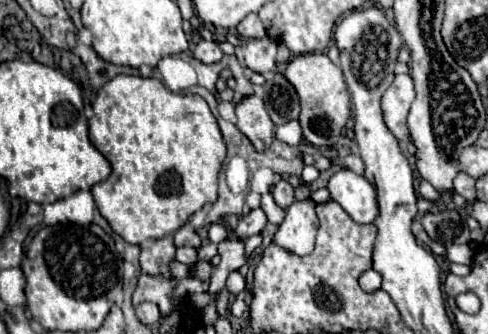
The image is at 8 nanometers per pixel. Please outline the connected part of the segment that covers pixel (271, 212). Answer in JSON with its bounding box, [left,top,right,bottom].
[261,194,285,224]

